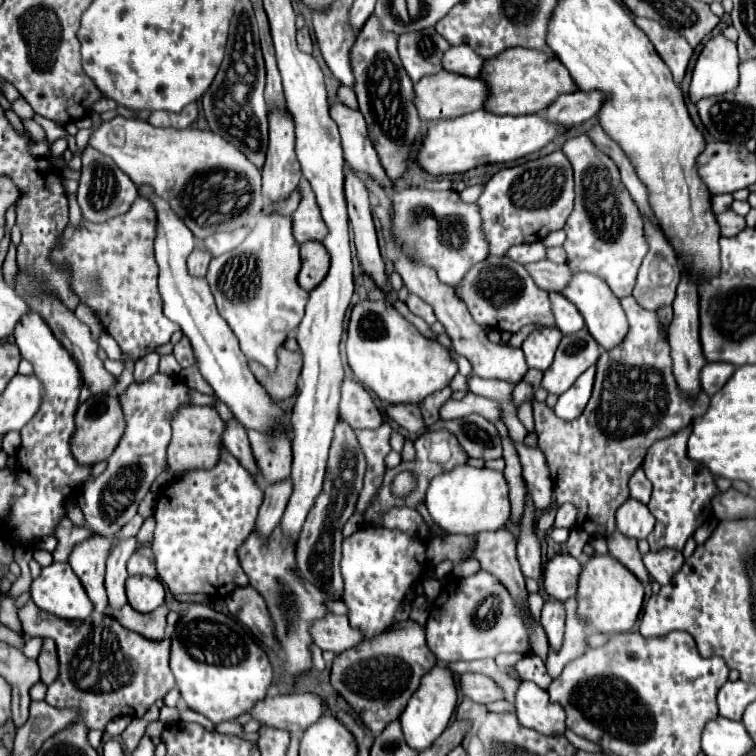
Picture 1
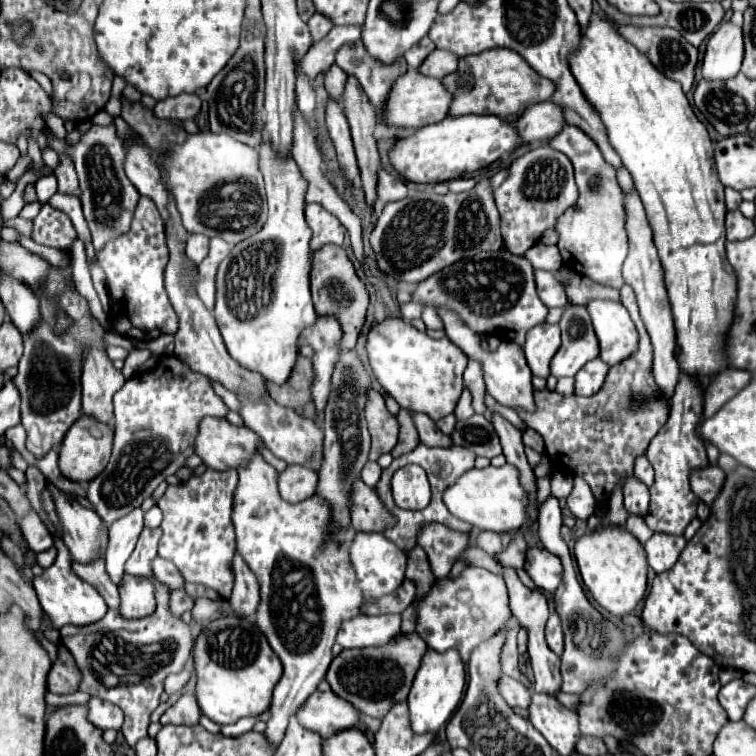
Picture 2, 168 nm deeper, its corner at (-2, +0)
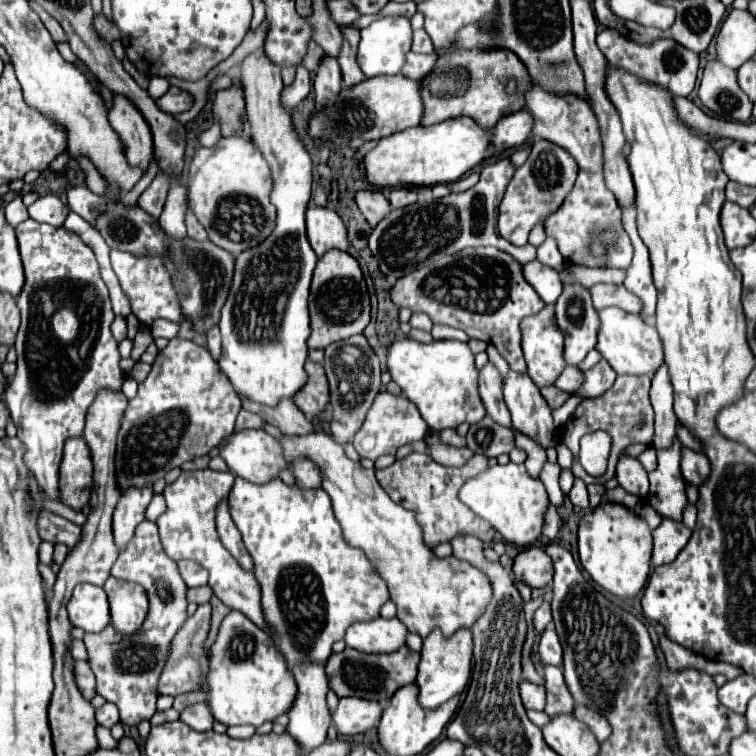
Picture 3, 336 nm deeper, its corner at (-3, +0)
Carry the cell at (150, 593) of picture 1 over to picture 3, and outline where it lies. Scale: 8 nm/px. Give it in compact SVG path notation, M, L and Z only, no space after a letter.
M109 577L103 585L109 595L111 605L111 625L121 635L131 635L139 629L147 615L147 593L143 587L133 583L119 583L119 579Z

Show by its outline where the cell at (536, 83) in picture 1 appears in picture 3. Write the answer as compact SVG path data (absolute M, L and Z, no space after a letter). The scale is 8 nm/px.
M495 47L495 49L459 49L451 51L447 55L441 55L437 59L435 71L429 73L429 77L423 79L421 83L421 93L423 93L423 121L421 125L433 125L451 117L461 117L467 115L483 129L493 129L493 125L509 113L515 113L523 109L525 101L523 95L513 95L509 97L505 93L505 85L509 77L521 79L521 83L529 83L529 73L527 67L519 61L519 57L513 51Z

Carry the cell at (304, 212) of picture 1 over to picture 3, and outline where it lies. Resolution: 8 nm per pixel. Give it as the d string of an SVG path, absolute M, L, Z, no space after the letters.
M309 207L307 215L307 239L317 257L323 257L329 249L347 251L347 229L341 217L325 207Z

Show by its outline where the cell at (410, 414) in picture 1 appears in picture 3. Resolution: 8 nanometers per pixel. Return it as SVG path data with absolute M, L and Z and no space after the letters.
M427 431L425 443L429 445L431 457L433 457L437 463L441 463L441 465L459 467L459 465L465 465L465 463L473 457L471 449L457 449L457 447L443 445L443 443L439 441L439 433L435 433L435 431Z

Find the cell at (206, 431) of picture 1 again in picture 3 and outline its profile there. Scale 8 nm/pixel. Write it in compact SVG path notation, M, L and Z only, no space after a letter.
M247 429L247 431L241 431L241 433L233 433L227 441L225 447L221 447L221 457L227 461L229 469L251 481L251 483L267 483L267 481L273 481L279 477L279 471L283 469L289 469L291 467L291 461L287 461L283 457L283 447L279 445L279 441L269 435L267 431L261 431L261 429Z

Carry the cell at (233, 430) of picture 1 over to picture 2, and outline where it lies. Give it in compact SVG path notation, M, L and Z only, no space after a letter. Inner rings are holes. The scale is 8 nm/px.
M260 453L250 455L246 467L238 467L238 475L240 483L234 493L232 513L236 553L260 583L262 599L256 611L256 623L284 667L282 679L274 689L270 719L264 731L268 743L278 747L290 717L324 679L340 623L360 615L364 597L348 561L348 547L356 531L348 527L346 533L340 531L328 539L330 509L326 503L316 495L296 505L286 503L278 495L278 471ZM322 545L326 547L324 551L320 551Z

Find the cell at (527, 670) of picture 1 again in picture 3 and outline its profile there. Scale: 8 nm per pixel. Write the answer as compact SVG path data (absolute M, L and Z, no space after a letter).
M577 705L573 715L575 715L579 721L583 721L583 723L593 731L593 735L597 737L599 743L605 741L605 739L611 735L611 729L607 727L607 719L601 717L599 713L595 713L595 711L591 711L591 709L583 707L583 705Z

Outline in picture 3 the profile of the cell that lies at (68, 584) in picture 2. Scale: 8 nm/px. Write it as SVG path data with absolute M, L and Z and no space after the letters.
M89 583L77 585L67 603L67 611L71 623L87 633L99 633L109 625L107 593L101 587Z

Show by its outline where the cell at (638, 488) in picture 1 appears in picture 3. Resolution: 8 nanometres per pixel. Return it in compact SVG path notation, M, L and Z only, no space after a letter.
M647 447L637 459L643 463L643 467L645 467L647 471L653 471L653 469L657 467L657 453L655 453L653 447Z

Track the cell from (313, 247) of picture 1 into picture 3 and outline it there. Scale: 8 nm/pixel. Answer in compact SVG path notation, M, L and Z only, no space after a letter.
M327 251L313 273L309 295L311 335L307 339L309 349L325 349L331 343L345 341L351 335L363 333L369 325L369 293L359 263L345 251Z

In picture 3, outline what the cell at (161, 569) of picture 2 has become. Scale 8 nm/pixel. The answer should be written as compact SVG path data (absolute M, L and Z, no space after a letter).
M179 561L179 571L189 587L207 585L207 571L201 565L195 565L193 561Z

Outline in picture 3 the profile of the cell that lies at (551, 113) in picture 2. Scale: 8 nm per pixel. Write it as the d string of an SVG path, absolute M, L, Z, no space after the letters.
M525 109L511 113L503 119L499 119L499 125L493 127L491 131L491 147L495 151L505 151L511 147L523 145L533 129L533 119Z

